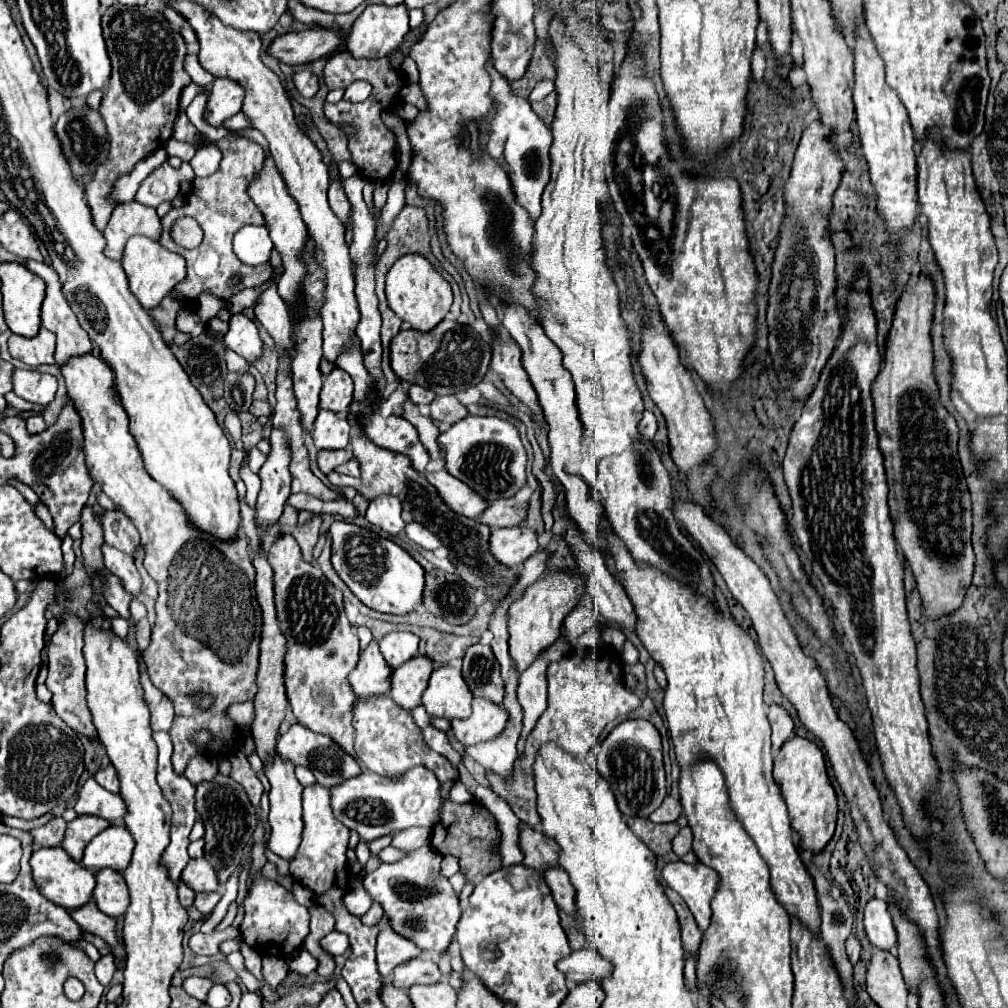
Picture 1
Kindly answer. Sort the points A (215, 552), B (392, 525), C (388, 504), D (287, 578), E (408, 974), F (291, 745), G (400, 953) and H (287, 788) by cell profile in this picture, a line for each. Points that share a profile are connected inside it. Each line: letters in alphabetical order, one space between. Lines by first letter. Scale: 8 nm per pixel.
A
B C
D
E
F
G
H

